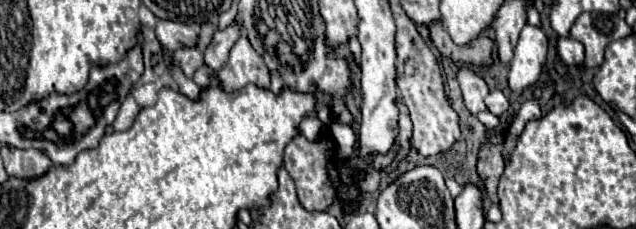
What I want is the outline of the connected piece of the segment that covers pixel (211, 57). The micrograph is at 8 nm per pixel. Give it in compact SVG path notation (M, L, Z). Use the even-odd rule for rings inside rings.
M232 22L226 30L216 32L210 40L210 44L204 50L204 64L212 70L212 82L216 80L216 74L222 70L222 66L228 62L228 54L230 48L234 46L234 42L240 38L240 30L238 26Z

